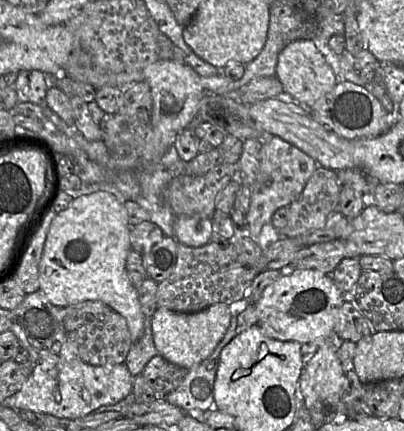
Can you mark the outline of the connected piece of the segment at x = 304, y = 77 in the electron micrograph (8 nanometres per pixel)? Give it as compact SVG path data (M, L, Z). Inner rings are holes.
M310 39L294 40L282 49L278 55L276 76L286 97L307 108L328 94L340 79Z

